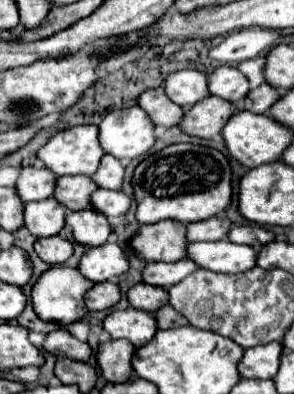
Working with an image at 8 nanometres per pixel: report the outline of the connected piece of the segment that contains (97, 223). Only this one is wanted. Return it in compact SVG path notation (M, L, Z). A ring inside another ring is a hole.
M96 209L72 211L66 217L66 227L62 233L68 233L68 237L80 245L98 247L106 243L108 235L112 233L112 225Z

